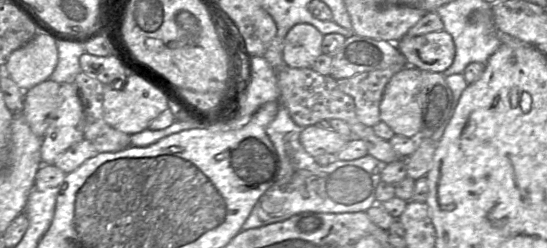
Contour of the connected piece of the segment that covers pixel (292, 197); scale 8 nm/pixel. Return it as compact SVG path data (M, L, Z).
M279 105L266 133L279 157L279 172L275 183L258 199L242 231L284 221L296 214L366 212L376 204L376 188L387 163L370 154L354 160L336 160L320 166L300 142L302 129L290 117L285 106Z

